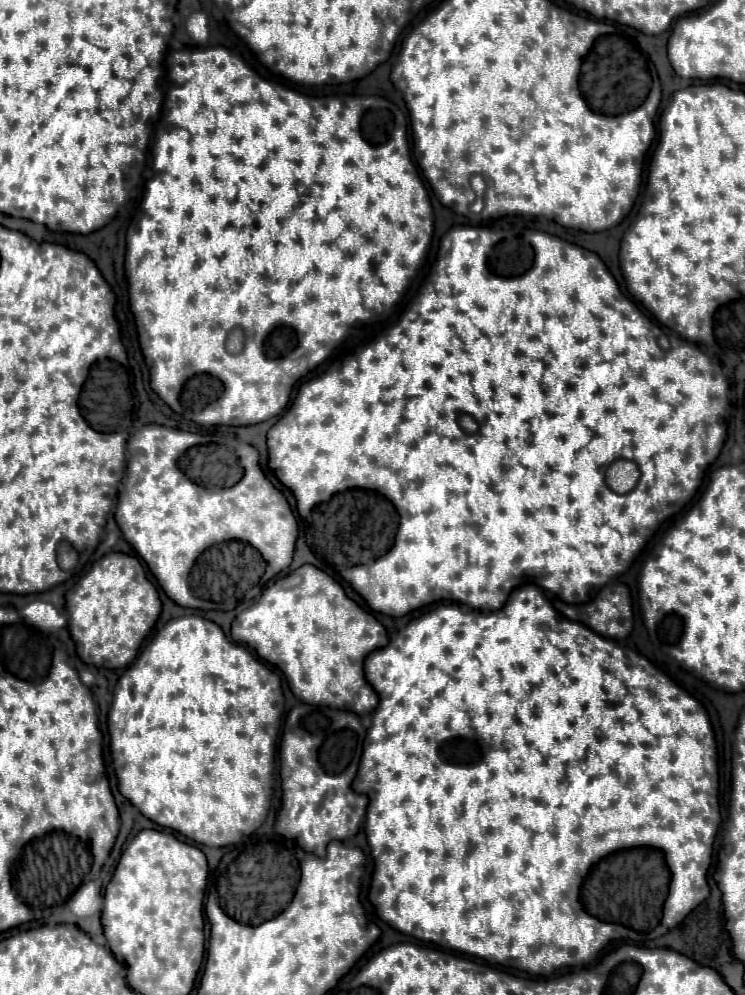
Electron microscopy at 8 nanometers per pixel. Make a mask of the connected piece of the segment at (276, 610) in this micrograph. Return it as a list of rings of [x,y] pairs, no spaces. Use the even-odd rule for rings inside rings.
[[[301,565],[299,569],[269,585],[255,603],[235,617],[231,625],[231,637],[253,647],[261,659],[279,667],[291,691],[305,703],[345,709],[357,715],[365,715],[377,707],[379,697],[365,681],[363,659],[371,651],[381,649],[389,643],[387,631],[373,615],[365,613],[359,603],[347,597],[341,583],[337,583],[331,575],[317,569],[315,565]]]

